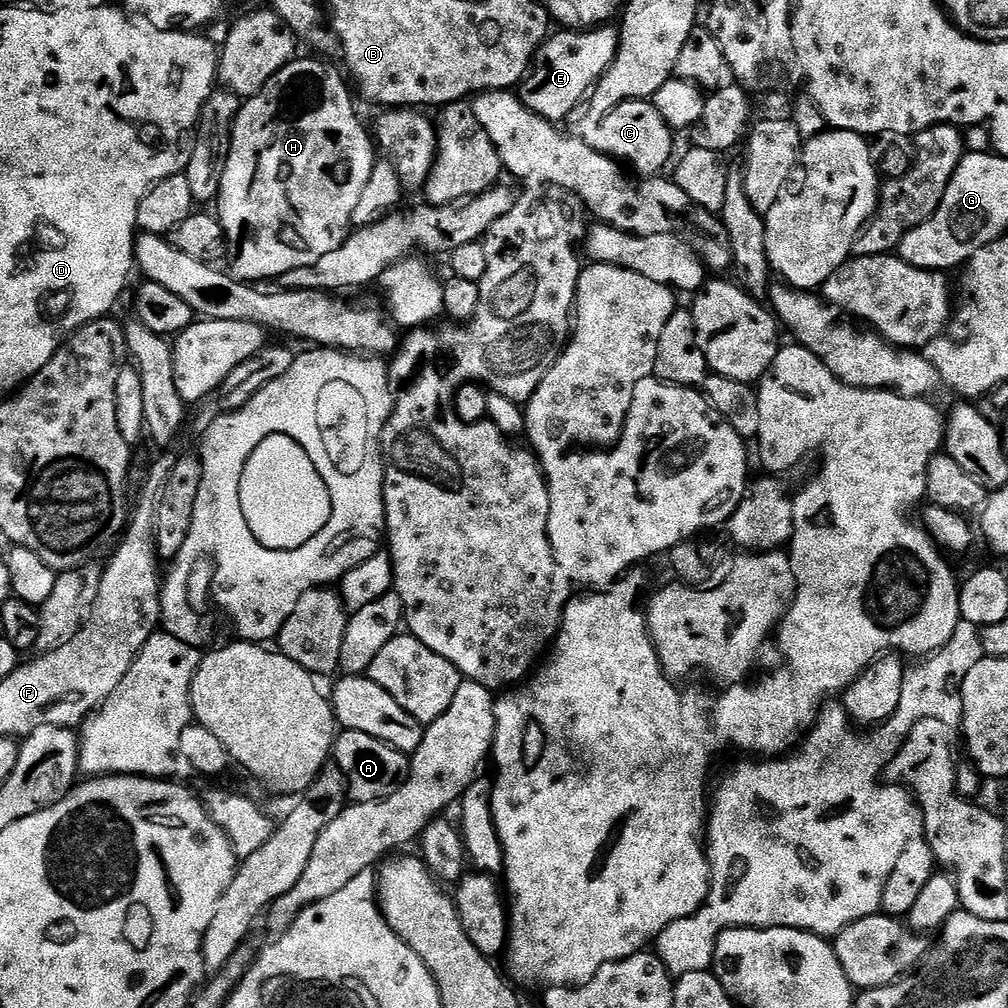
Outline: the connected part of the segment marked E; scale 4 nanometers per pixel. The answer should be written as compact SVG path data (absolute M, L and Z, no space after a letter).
M597 26L587 30L560 30L560 33L549 35L548 39L540 45L536 58L518 88L520 101L542 120L560 122L564 120L582 101L591 93L604 71L614 62L616 51L620 49L620 33L612 26Z

